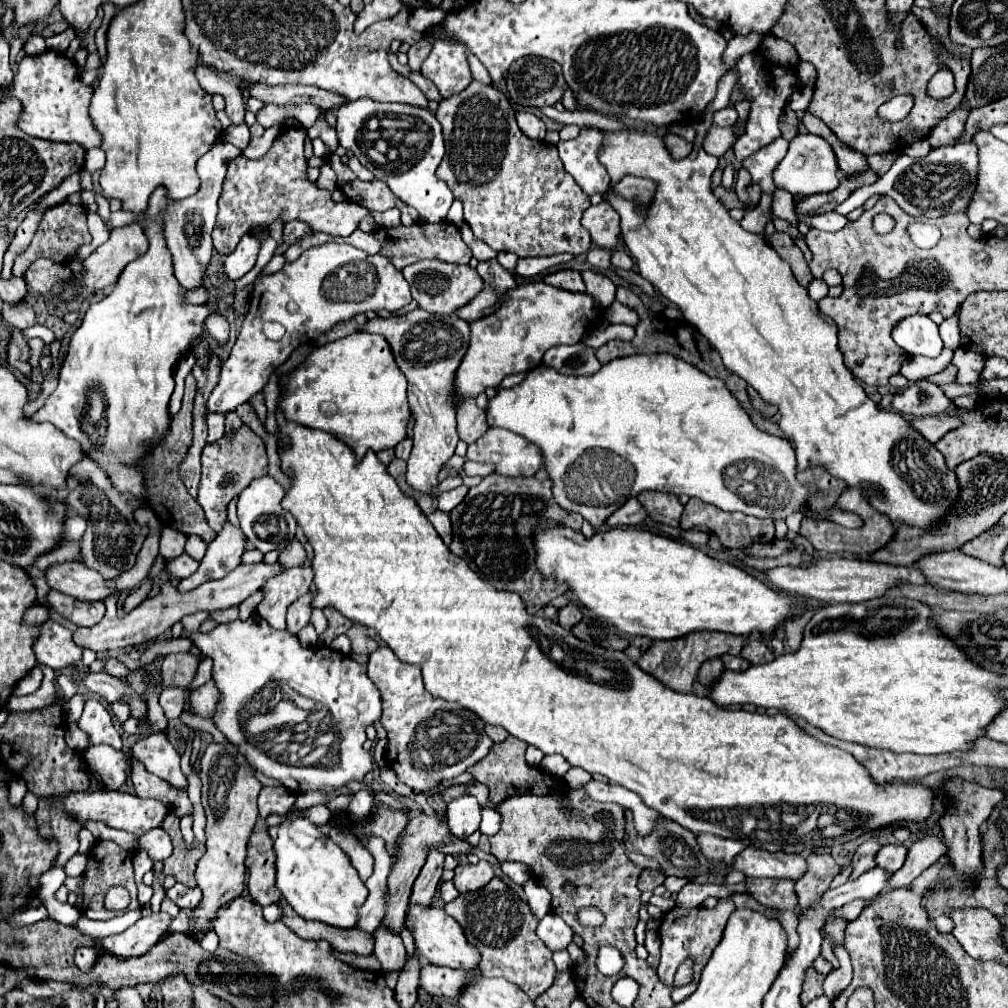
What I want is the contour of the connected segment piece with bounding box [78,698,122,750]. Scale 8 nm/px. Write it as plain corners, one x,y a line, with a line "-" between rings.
94,698
86,700
82,722
78,722
82,730
90,736
90,744
110,744
112,748
122,748
120,732
112,726
112,718
108,710

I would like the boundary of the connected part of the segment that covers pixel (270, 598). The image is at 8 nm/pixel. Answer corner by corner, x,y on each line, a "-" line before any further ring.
296,566
288,568
262,586
264,598
258,604
258,614
272,624
276,630
286,628
286,608
292,604
292,600
298,600
300,596
310,592
312,586
312,570
310,566

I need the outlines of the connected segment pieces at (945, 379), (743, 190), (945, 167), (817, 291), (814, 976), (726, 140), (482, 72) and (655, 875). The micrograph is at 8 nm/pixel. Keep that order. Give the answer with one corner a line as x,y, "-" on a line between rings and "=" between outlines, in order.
950,364
944,372
934,374
934,376
930,376
928,380
934,382
934,384
952,384
952,382
956,382
956,368
=
740,168
740,172
738,172
738,178
736,178
736,184
734,184
734,190
736,190
740,202
746,204
748,208
754,208
754,206
760,202
762,190
758,188
758,184
752,182
750,174
748,174
744,168
=
960,142
954,146
932,148
924,158
912,158
900,152
894,158
892,168
880,176
874,184
862,186
850,194
842,204
838,204
838,214
848,214
854,208
860,208
872,194
884,194
898,202
898,206
914,216
934,220
950,212
966,212
974,196
978,182
978,146
974,142
=
814,278
812,282
810,282
810,286
808,286
808,292
810,292
810,298
812,300
822,300
826,294
828,294
828,288
826,288
826,282
824,280
818,280
818,278
=
810,968
810,970
806,972
804,990
802,990
802,996
800,996
800,998
802,998
802,1004
808,1004
810,1000
814,1000
814,998
818,998
818,996
824,994
824,990
822,990
824,980
826,980
826,976
820,974
820,972
816,972
814,968
=
738,122
732,124
732,126
726,126
726,128
718,128
718,126
712,126
704,138
704,150
712,156
722,156
726,150
730,150
734,146
734,142
738,140
738,134
736,134
736,128
738,128
=
468,54
468,62
470,62
470,70
472,70
474,80
478,80
482,84
492,84
492,78
488,76
488,70
478,62
478,58
474,58
472,54
=
644,870
642,876
640,876
640,882
638,882
638,890
644,892
644,890
654,890
656,886
660,886
664,882
664,874
662,872
654,872
654,870

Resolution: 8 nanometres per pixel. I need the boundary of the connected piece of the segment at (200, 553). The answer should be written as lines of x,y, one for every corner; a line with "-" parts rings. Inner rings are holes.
189,535
186,542
186,552
194,558
194,560
202,560
206,554
206,544
197,535
-
202,546
202,548
200,548

